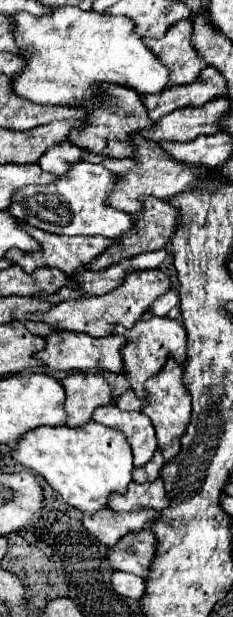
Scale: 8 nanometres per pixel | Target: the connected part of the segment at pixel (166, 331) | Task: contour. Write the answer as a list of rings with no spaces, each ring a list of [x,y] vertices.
[[[151,317],[147,321],[141,319],[131,329],[115,327],[115,333],[125,337],[125,345],[121,349],[121,355],[125,359],[125,377],[129,381],[129,387],[135,391],[135,395],[139,399],[143,399],[143,383],[161,371],[161,367],[165,365],[167,357],[173,355],[173,359],[177,363],[185,361],[187,333],[177,321],[173,321],[169,317]]]

